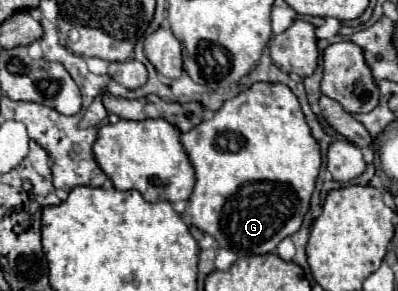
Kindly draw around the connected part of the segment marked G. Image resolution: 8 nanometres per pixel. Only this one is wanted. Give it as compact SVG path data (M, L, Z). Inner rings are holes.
M253 82L247 90L227 100L215 116L183 134L181 142L193 162L197 178L185 212L191 216L191 222L199 230L211 234L221 248L227 248L237 256L269 254L283 238L301 228L321 168L321 152L319 142L313 138L301 112L299 100L289 86Z

